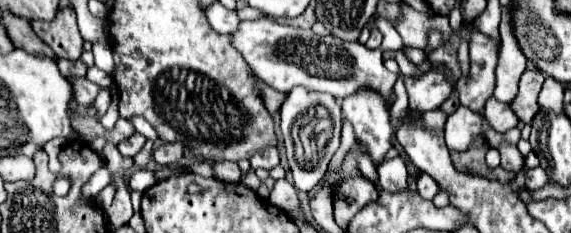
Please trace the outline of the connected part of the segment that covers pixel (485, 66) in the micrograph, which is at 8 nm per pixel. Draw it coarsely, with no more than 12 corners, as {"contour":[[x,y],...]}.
{"contour":[[473,22],[471,72],[456,83],[460,103],[481,112],[495,88],[499,46]]}

